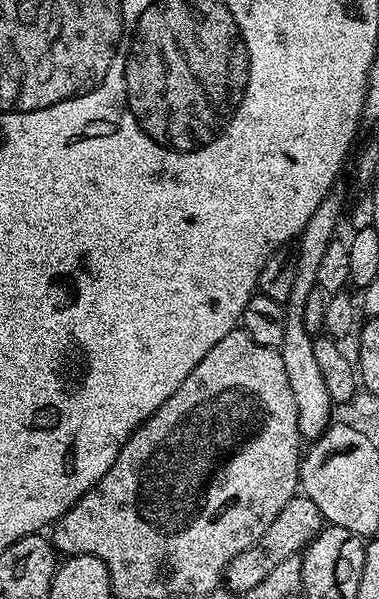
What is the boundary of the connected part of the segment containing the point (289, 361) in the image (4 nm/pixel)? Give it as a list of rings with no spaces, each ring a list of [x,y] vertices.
[[[333,189],[317,205],[313,217],[309,217],[309,225],[298,235],[297,254],[295,256],[295,276],[293,290],[286,301],[287,320],[285,321],[285,341],[277,348],[281,361],[285,361],[285,374],[289,377],[289,389],[293,389],[293,401],[297,401],[297,425],[300,436],[304,440],[314,441],[327,430],[332,422],[333,404],[329,397],[329,388],[325,386],[325,377],[317,365],[317,357],[313,353],[315,339],[305,329],[305,301],[309,301],[309,293],[317,286],[317,268],[325,258],[325,249],[329,249],[331,240],[336,238],[339,222],[343,219],[343,195],[339,189]]]

